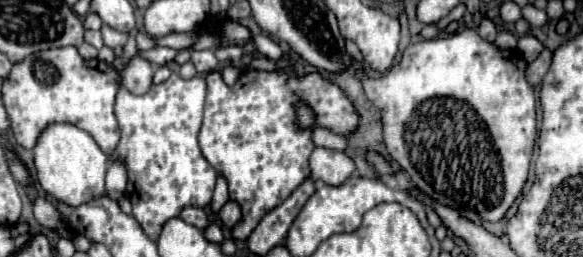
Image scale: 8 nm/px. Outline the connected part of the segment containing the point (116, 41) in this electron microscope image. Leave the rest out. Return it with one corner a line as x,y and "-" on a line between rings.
107,24
101,26
101,34
103,34
103,42
105,42
105,46
113,48
115,54
121,54
121,50
123,50
123,46
125,46
125,42
127,42
129,36
127,36
125,32
119,32
119,30
107,26

